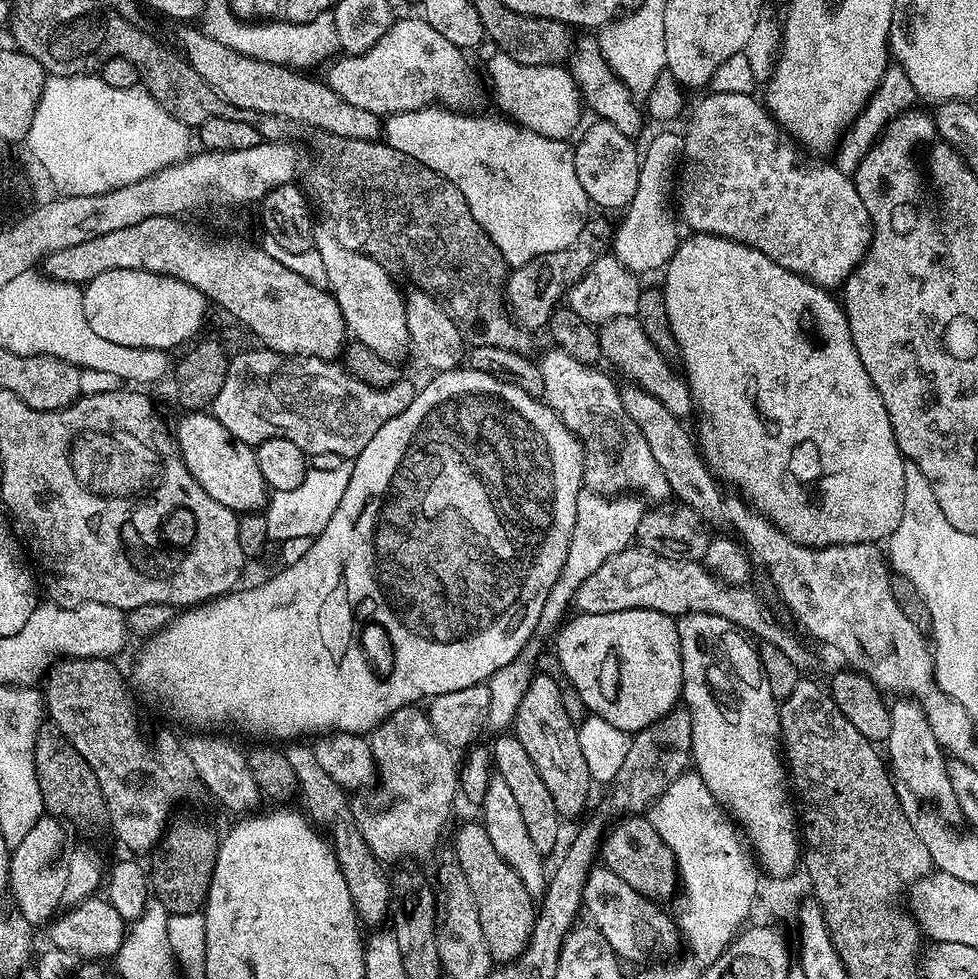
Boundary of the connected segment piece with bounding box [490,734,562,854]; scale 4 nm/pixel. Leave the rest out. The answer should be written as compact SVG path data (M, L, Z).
M500 734L495 738L497 740L490 744L495 775L501 776L514 793L518 810L522 813L522 819L526 822L526 830L534 841L534 846L538 846L540 853L548 854L560 840L560 823L562 823L560 811L554 806L554 798L550 798L550 790L546 790L546 782L542 782L534 761L530 758L530 754L526 754L526 749L523 748L522 742L518 742L516 735Z

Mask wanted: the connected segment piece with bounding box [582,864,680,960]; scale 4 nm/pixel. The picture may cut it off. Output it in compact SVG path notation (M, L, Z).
M603 864L593 865L588 872L583 887L582 906L589 914L589 921L615 950L617 957L626 960L640 960L646 954L646 945L660 944L664 948L672 948L679 943L680 936L677 925L655 908L649 897L627 885L614 871Z

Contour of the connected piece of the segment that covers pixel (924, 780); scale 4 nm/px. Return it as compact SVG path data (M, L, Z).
M896 698L891 701L890 734L886 747L887 763L895 779L901 785L904 783L903 787L907 791L914 793L917 800L925 805L934 806L935 811L939 812L945 821L956 822L961 819L960 807L954 798L954 789L950 786L946 753L940 747L938 738L934 738L934 730L930 730L930 722L915 700Z

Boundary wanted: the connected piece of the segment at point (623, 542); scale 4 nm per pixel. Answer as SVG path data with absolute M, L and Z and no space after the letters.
M587 486L581 487L580 493L576 496L574 530L570 534L566 562L558 574L558 582L554 582L554 586L551 587L546 603L542 606L542 614L539 616L538 630L541 633L553 633L565 619L564 611L573 607L578 586L582 586L582 582L590 574L594 574L594 570L598 570L598 566L602 566L606 558L618 554L636 540L638 522L642 522L645 511L645 501L639 495L605 496L602 492L593 492Z

